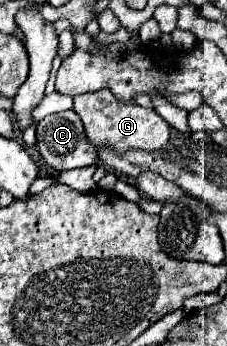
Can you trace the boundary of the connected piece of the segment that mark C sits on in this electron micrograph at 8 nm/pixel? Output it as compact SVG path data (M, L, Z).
M75 111L55 113L47 115L37 123L37 149L45 163L53 167L55 171L67 171L67 169L81 169L97 163L97 149L89 143L83 123Z

